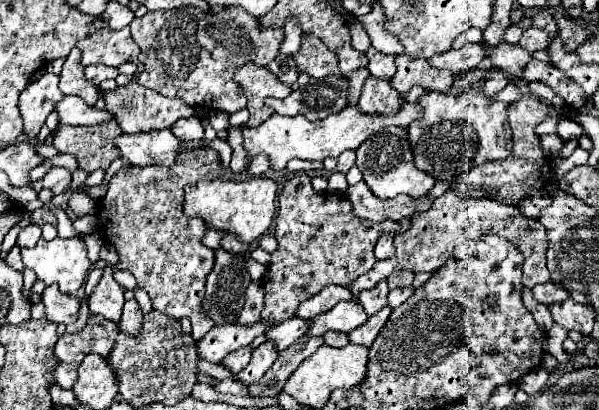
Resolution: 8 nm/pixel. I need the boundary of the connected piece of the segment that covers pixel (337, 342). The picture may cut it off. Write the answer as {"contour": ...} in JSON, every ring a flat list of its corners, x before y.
{"contour":[[327,332,323,338,325,338,325,344,329,344,333,348,349,344,349,336,347,334,339,334,339,332]]}

